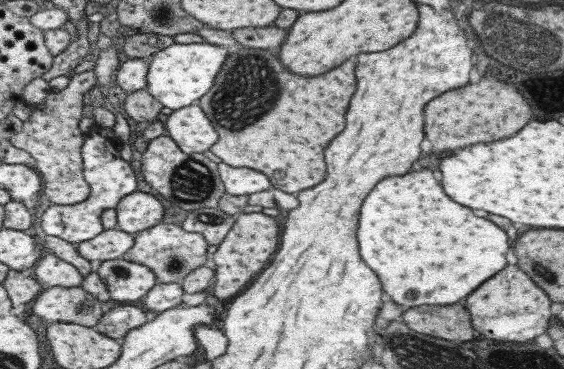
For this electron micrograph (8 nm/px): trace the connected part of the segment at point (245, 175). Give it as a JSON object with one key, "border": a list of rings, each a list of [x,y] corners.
{"border":[[[219,162],[217,163],[217,172],[226,194],[247,196],[250,193],[270,189],[268,179],[262,173],[256,173],[252,169],[228,167],[225,163]]]}

